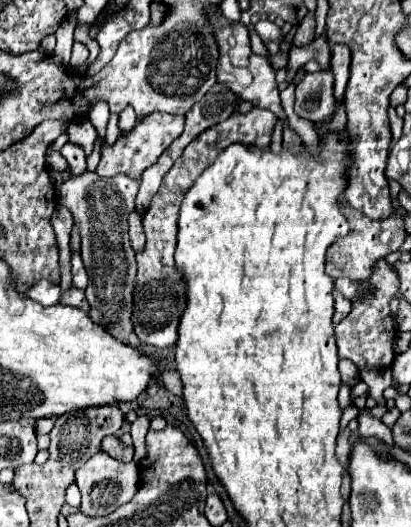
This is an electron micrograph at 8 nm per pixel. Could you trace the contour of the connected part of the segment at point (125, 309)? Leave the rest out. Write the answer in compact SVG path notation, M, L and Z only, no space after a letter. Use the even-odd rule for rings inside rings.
M93 172L71 176L59 188L59 204L73 212L75 224L81 230L81 256L91 284L87 286L87 302L91 306L89 316L121 342L127 342L127 338L133 334L131 312L137 266L127 234L127 218L135 206L137 190L139 180L125 178L123 174L115 176L115 180L105 180Z

